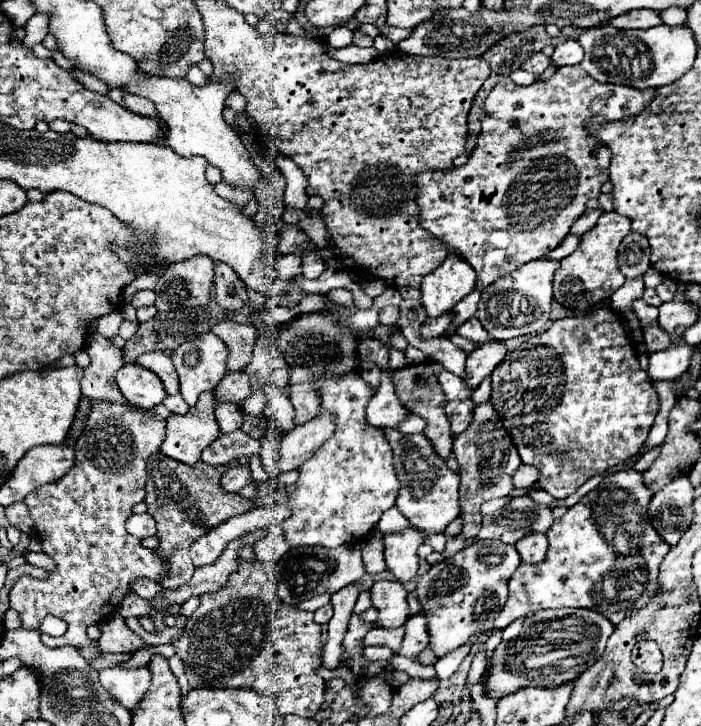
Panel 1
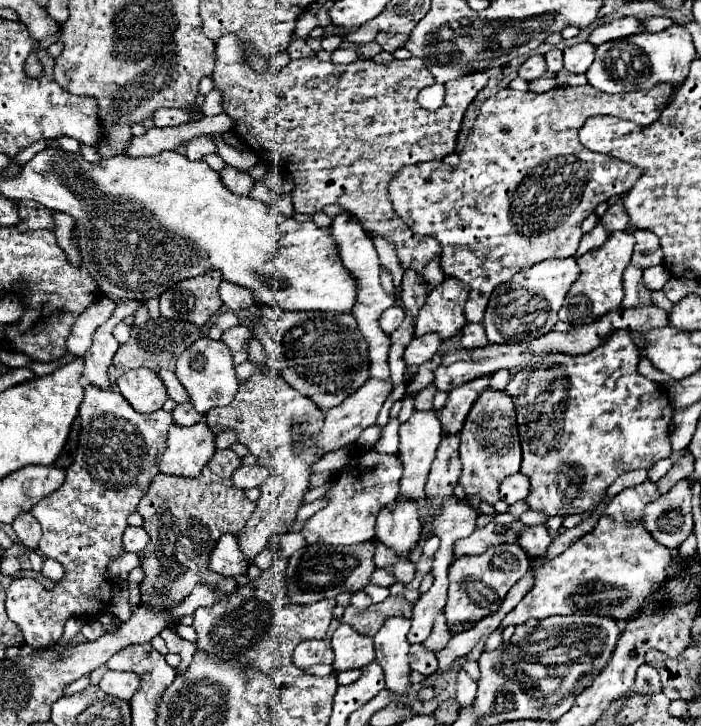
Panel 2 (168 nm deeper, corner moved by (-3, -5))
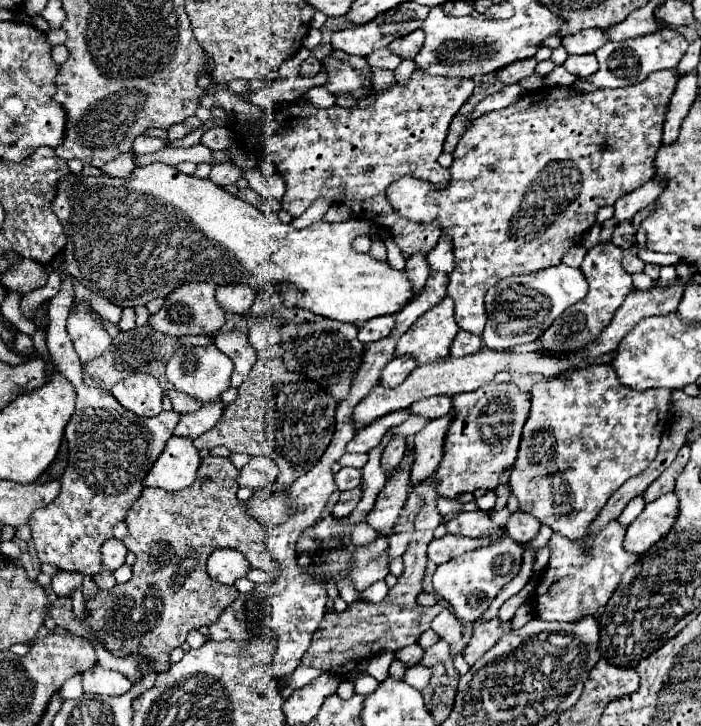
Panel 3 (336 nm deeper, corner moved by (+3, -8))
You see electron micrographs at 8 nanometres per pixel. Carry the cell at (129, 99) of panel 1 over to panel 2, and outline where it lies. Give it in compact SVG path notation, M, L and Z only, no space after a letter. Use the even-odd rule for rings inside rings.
M156 109L152 121L156 127L174 127L186 123L188 119L186 119L186 111L182 109Z

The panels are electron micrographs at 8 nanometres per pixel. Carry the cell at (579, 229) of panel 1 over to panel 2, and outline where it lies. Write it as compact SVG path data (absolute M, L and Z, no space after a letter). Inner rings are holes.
M610 205L608 211L600 217L600 225L604 225L606 231L618 231L618 229L626 229L626 215L622 215L622 205Z

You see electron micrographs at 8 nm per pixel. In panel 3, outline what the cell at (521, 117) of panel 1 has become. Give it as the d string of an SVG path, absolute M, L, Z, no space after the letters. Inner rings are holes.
M660 70L644 82L626 88L604 88L590 94L572 92L572 88L542 88L526 94L504 110L484 114L464 132L454 150L452 182L446 190L440 192L428 182L416 182L414 178L400 178L388 188L388 200L400 216L416 222L440 222L442 234L452 238L456 268L450 274L448 296L454 300L456 322L462 330L476 336L482 334L486 324L484 296L498 280L558 266L562 256L580 244L602 206L614 206L618 198L654 178L654 158L678 78L678 72Z

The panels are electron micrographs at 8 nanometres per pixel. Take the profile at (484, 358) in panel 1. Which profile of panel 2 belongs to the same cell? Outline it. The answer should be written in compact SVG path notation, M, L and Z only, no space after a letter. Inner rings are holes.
M492 375L476 377L476 379L472 379L472 381L468 381L468 383L464 383L464 385L450 391L446 407L438 413L438 419L442 421L444 431L458 433L462 429L462 423L464 423L470 407L474 405L478 395L488 387L490 377Z

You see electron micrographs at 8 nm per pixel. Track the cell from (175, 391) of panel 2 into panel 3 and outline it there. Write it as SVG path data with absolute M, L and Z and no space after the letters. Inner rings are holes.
M178 390L168 392L168 396L170 396L170 400L172 400L174 410L176 410L176 412L180 412L180 414L196 412L196 410L202 406L202 402L200 402L200 400L192 398L192 396L188 396L188 394L182 394L182 392L178 392Z

